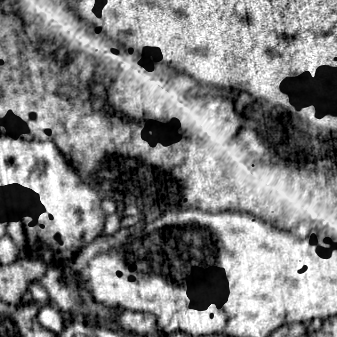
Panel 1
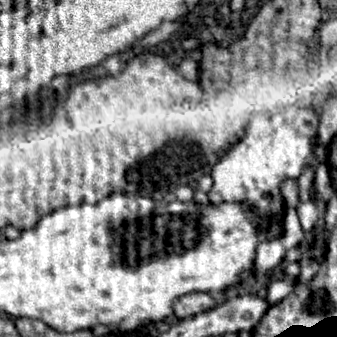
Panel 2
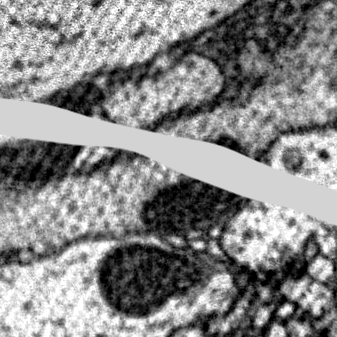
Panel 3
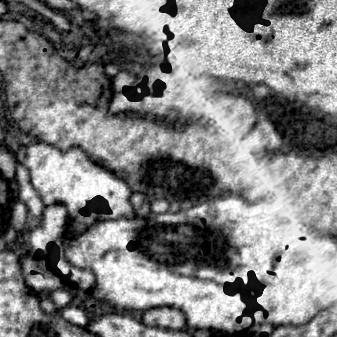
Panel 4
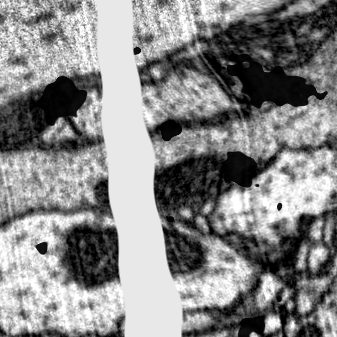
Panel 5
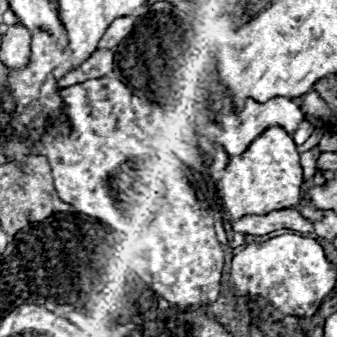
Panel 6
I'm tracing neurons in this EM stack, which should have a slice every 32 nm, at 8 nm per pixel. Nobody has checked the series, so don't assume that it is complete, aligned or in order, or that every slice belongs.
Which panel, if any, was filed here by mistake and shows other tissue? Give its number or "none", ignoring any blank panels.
6

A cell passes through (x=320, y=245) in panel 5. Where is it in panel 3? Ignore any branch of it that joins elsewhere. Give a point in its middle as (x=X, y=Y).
(x=322, y=270)

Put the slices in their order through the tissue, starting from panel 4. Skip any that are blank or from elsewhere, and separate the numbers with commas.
4, 2, 5, 1, 3

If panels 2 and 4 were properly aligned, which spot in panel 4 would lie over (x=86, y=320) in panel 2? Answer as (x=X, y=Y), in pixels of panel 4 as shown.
(x=275, y=316)

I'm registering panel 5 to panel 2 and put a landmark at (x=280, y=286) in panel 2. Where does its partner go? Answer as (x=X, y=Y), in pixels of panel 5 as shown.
(x=277, y=319)

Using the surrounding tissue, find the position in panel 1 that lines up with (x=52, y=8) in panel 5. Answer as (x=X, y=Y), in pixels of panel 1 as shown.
(x=264, y=22)

